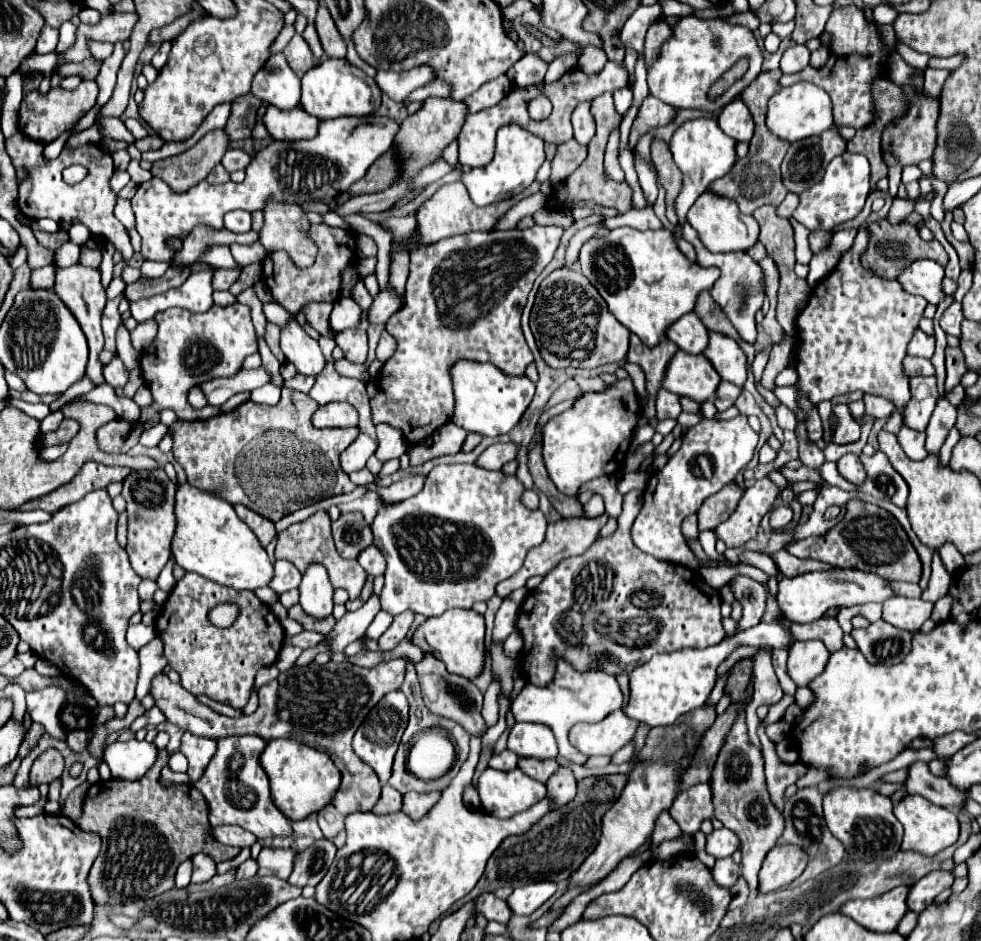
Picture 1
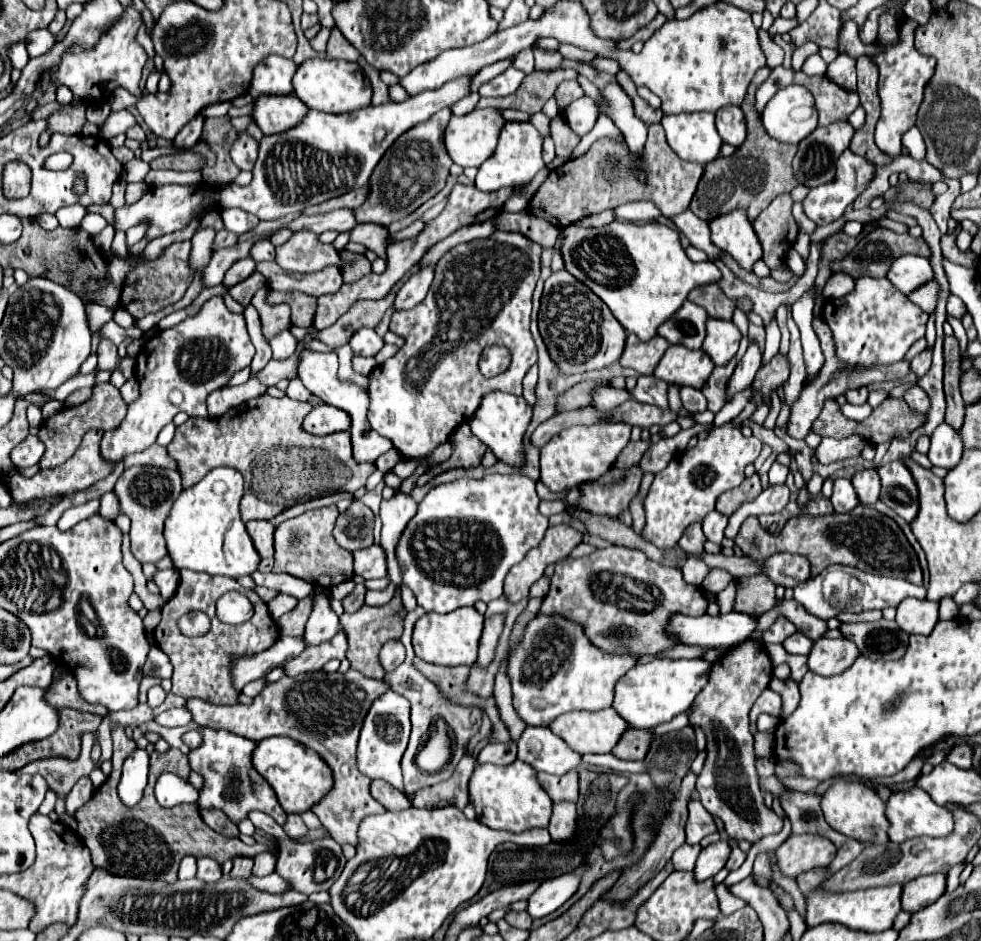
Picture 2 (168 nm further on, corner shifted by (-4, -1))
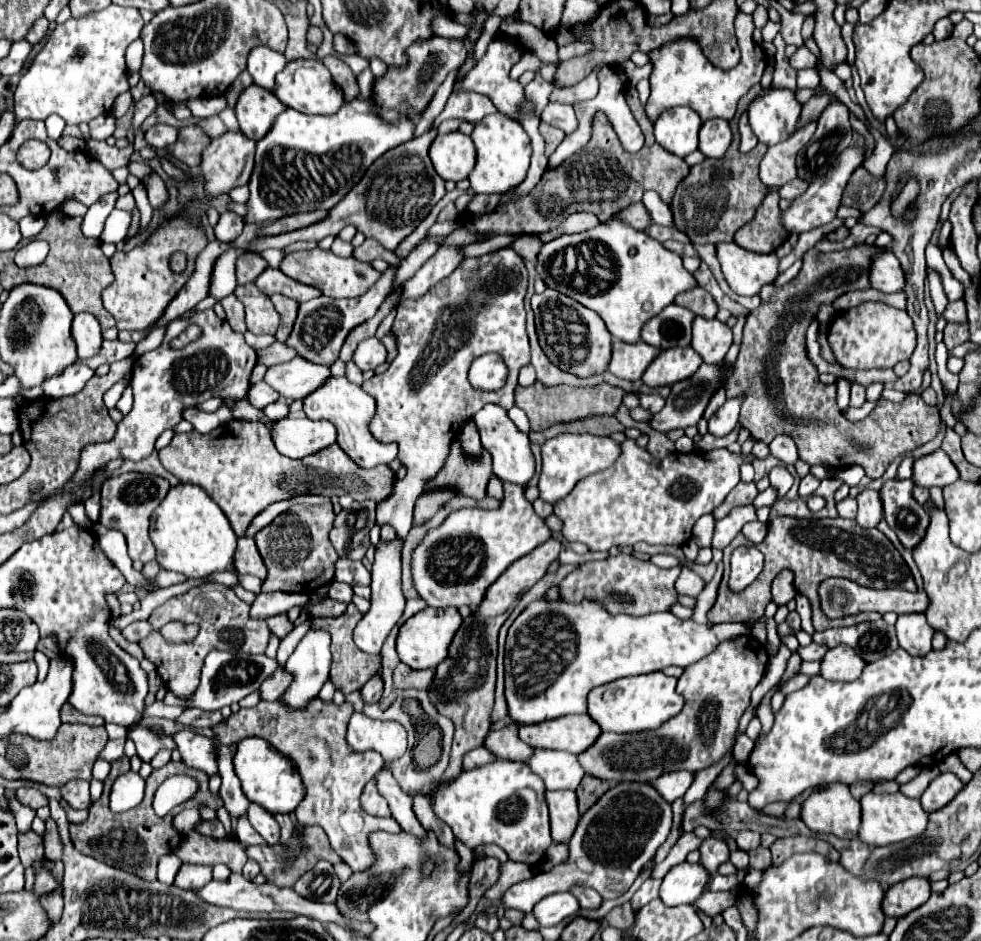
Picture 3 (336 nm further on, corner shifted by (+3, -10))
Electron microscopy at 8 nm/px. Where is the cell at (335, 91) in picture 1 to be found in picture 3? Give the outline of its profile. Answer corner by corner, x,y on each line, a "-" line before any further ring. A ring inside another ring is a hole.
294,60
288,62
286,68
278,74
276,86
272,90
288,108
294,108
302,114
316,114
316,116
326,116
326,114
336,114
344,106
344,94
338,90
336,82
330,78
330,72
320,60

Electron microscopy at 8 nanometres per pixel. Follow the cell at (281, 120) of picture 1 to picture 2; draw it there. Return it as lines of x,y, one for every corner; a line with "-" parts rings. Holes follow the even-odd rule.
293,93
289,95
261,95
255,99
253,107
253,121
263,131
263,135
283,133
285,129
291,129
305,117
307,105
297,99

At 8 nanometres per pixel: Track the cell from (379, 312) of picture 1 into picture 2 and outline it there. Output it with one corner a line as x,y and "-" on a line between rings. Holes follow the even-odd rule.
425,265
419,273
415,273
399,289
393,307
399,311
399,309
413,309
415,305
419,305
425,299
427,291
429,291
429,285
433,281
433,275
435,275
435,265

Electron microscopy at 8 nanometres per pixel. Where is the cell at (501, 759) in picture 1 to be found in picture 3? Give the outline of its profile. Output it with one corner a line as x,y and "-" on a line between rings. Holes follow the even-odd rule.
482,746
464,756
464,770
474,770
474,768
478,768
482,764
490,764
494,760
496,760
496,756
492,752
488,752
486,746

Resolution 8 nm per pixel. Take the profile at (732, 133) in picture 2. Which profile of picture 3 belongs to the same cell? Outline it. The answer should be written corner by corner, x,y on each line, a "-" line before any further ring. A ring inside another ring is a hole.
722,118
708,120
700,128
700,150
708,158
722,158
732,142
732,130
730,124

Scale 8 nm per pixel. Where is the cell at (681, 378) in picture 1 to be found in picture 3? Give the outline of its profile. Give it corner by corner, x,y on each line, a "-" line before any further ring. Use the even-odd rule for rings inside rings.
690,346
662,350
662,354
644,372
642,382
650,388
672,386
680,380
690,378
700,364
702,364
702,358

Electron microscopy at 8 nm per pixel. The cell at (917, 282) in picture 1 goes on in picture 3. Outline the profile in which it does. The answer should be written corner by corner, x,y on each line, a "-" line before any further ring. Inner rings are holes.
882,252
874,258
872,270
870,270
872,288
886,292
886,294
900,292
902,286
906,284
904,276
906,274
902,274
902,266
892,252

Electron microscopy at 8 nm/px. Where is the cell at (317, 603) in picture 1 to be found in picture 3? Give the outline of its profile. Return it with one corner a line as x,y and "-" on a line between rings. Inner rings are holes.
310,630
286,662
286,670
294,674
294,682
282,700
292,708
304,708
318,696
330,672
330,634
326,630

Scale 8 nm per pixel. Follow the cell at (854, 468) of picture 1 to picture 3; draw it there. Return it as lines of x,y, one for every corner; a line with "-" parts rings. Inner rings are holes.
862,490
858,496
858,516
856,522
862,528
876,528
882,520
882,502
876,490

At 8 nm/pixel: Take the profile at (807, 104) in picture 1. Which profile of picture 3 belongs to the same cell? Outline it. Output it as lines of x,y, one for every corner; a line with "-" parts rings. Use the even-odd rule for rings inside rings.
776,88
768,96
750,104
748,118
758,142
774,146
794,134
800,122
800,112
802,106
794,92

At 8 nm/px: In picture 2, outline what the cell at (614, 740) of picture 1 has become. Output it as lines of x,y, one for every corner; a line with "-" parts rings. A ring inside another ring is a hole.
607,707
601,711
571,711
557,717
557,721
549,723
549,729
555,735
559,735
577,753
609,753
613,745
617,745
617,741
621,739
621,733
625,733
627,727
629,725
625,725
625,721
617,717
617,711
613,707

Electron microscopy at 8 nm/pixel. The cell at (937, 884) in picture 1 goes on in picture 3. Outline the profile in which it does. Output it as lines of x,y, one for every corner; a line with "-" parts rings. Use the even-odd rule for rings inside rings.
908,878
904,882
894,884
882,902
882,910
886,916
902,918
922,906
930,898
930,880
928,878

